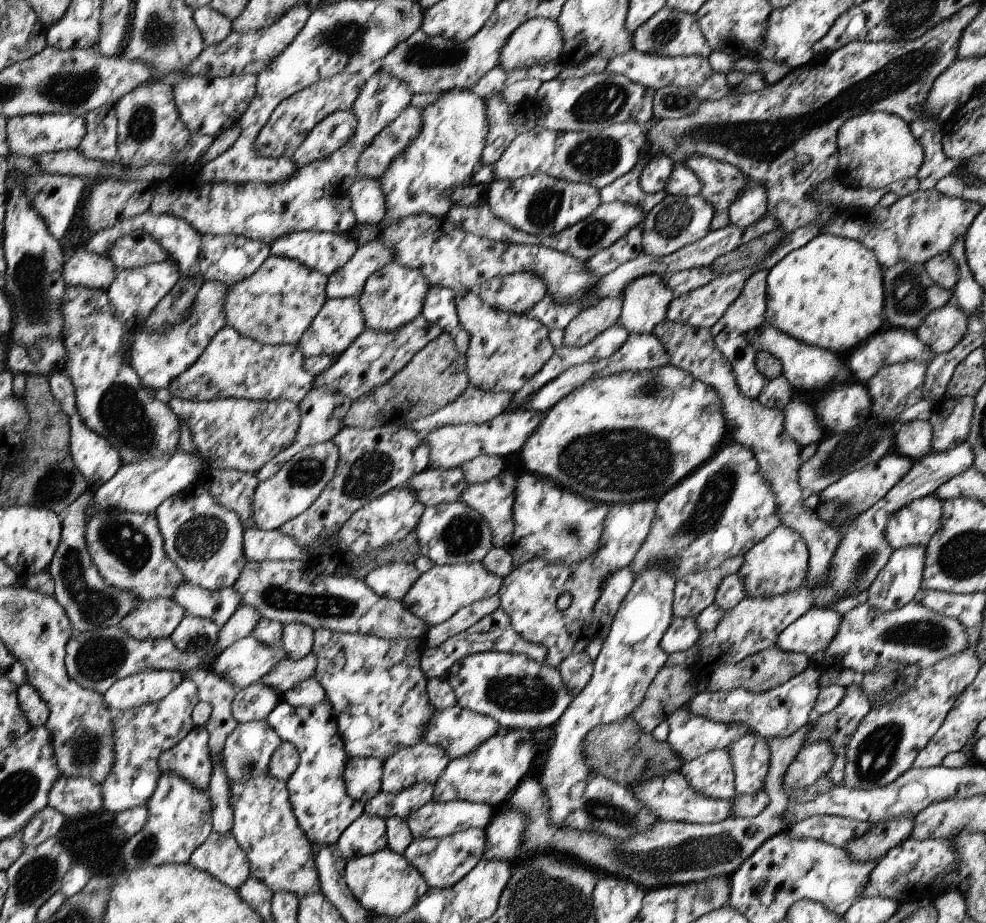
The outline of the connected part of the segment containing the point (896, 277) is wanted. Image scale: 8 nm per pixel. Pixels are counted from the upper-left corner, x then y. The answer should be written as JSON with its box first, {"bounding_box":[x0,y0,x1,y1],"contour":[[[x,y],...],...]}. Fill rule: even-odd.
{"bounding_box":[883,261,952,331],"contour":[[[900,261],[884,269],[883,279],[885,294],[883,316],[892,326],[898,328],[914,331],[929,312],[943,307],[952,296],[952,291],[942,288],[930,278],[922,262],[911,265],[909,261]]]}

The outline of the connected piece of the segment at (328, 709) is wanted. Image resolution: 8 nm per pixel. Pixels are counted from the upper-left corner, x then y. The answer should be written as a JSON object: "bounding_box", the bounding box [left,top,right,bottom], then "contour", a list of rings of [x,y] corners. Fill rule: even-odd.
{"bounding_box":[265,699,365,845],"contour":[[[280,699],[265,720],[279,733],[283,742],[288,741],[295,744],[299,752],[298,768],[286,783],[290,792],[290,801],[300,828],[303,829],[304,834],[312,845],[336,845],[343,832],[365,812],[365,804],[354,800],[347,793],[346,781],[343,776],[350,757],[347,755],[342,734],[339,732],[338,716],[336,716],[335,709],[328,700],[317,704],[315,707],[293,707]]]}

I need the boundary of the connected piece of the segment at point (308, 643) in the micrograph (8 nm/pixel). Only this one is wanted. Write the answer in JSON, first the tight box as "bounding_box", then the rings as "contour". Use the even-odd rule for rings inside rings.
{"bounding_box":[281,623,314,659],"contour":[[[288,623],[283,625],[281,636],[282,648],[286,650],[288,658],[303,659],[314,652],[314,629],[304,623]]]}

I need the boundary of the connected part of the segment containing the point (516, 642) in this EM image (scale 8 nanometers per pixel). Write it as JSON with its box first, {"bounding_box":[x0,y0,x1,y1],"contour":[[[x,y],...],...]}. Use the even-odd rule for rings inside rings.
{"bounding_box":[420,608,547,679],"contour":[[[498,608],[468,630],[452,636],[452,638],[445,640],[438,646],[424,648],[421,651],[420,668],[427,679],[446,678],[450,667],[457,660],[474,653],[486,651],[525,654],[528,658],[539,663],[544,663],[547,655],[547,648],[544,648],[544,645],[527,641],[523,636],[520,636],[513,629],[509,614]]]}

